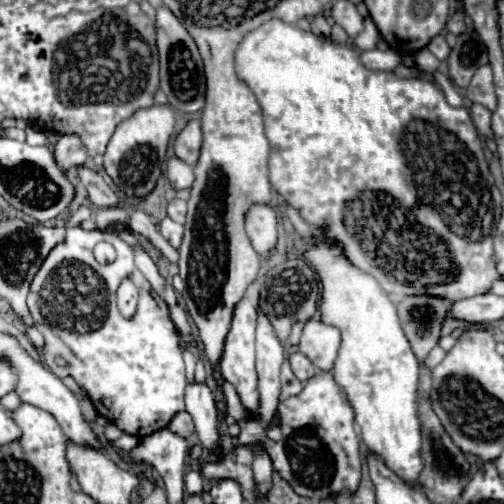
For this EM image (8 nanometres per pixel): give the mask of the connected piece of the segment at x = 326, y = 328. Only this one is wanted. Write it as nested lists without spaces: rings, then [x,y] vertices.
[[[310,319],[300,337],[300,353],[304,353],[318,369],[332,369],[340,347],[340,331],[320,319]]]

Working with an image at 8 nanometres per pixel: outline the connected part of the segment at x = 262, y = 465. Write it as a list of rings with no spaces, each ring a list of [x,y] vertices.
[[[252,449],[256,453],[254,459],[254,479],[258,483],[260,493],[266,493],[272,487],[272,459],[264,449]]]

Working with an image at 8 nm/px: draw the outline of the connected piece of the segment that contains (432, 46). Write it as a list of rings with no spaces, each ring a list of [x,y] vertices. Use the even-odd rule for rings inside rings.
[[[438,35],[438,37],[434,37],[432,39],[432,43],[428,43],[428,49],[442,61],[442,59],[446,59],[448,57],[448,53],[450,53],[450,47],[448,47],[448,43],[446,43],[446,39],[444,39],[444,35]]]

